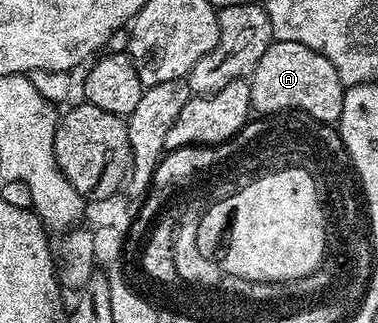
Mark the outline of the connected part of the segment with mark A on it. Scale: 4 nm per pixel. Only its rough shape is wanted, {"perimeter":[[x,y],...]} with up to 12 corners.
{"perimeter":[[271,42],[248,83],[258,114],[333,125],[344,86],[324,54]]}

